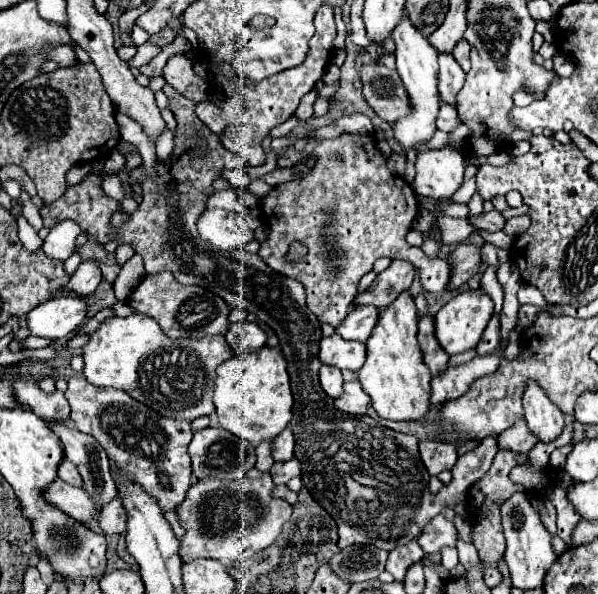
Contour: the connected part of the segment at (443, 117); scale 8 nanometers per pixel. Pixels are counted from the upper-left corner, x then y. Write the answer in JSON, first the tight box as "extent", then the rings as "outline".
{"extent":[436,95,461,133],"outline":[[[438,95],[440,108],[436,120],[436,126],[438,130],[449,133],[452,129],[455,129],[461,121],[458,118],[457,111],[454,107],[444,103]]]}

